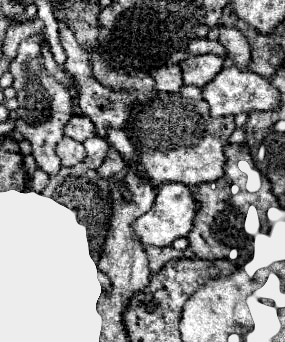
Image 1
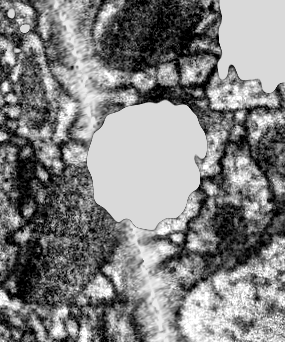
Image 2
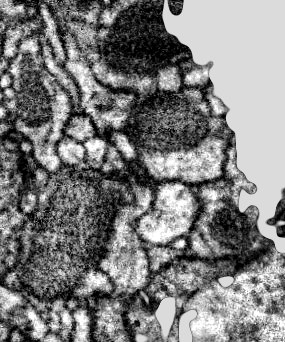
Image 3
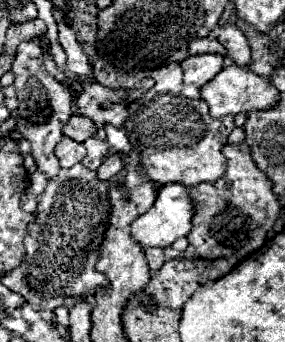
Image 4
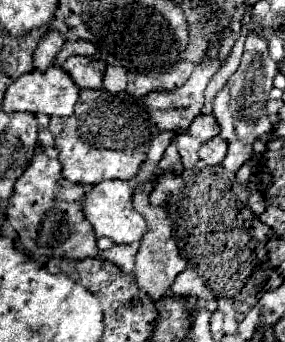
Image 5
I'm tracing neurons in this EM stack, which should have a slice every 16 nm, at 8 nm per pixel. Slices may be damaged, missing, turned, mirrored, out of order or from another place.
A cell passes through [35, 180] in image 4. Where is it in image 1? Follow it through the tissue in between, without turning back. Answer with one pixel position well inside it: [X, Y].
[40, 180]

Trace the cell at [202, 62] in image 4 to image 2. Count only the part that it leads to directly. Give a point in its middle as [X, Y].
[196, 67]

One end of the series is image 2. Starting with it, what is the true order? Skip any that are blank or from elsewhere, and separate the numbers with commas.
2, 5, 3, 1, 4

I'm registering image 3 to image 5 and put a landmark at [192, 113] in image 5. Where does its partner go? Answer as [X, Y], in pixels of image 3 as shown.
[92, 113]

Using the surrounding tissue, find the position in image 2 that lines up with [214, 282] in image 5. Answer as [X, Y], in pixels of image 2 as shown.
[72, 287]

